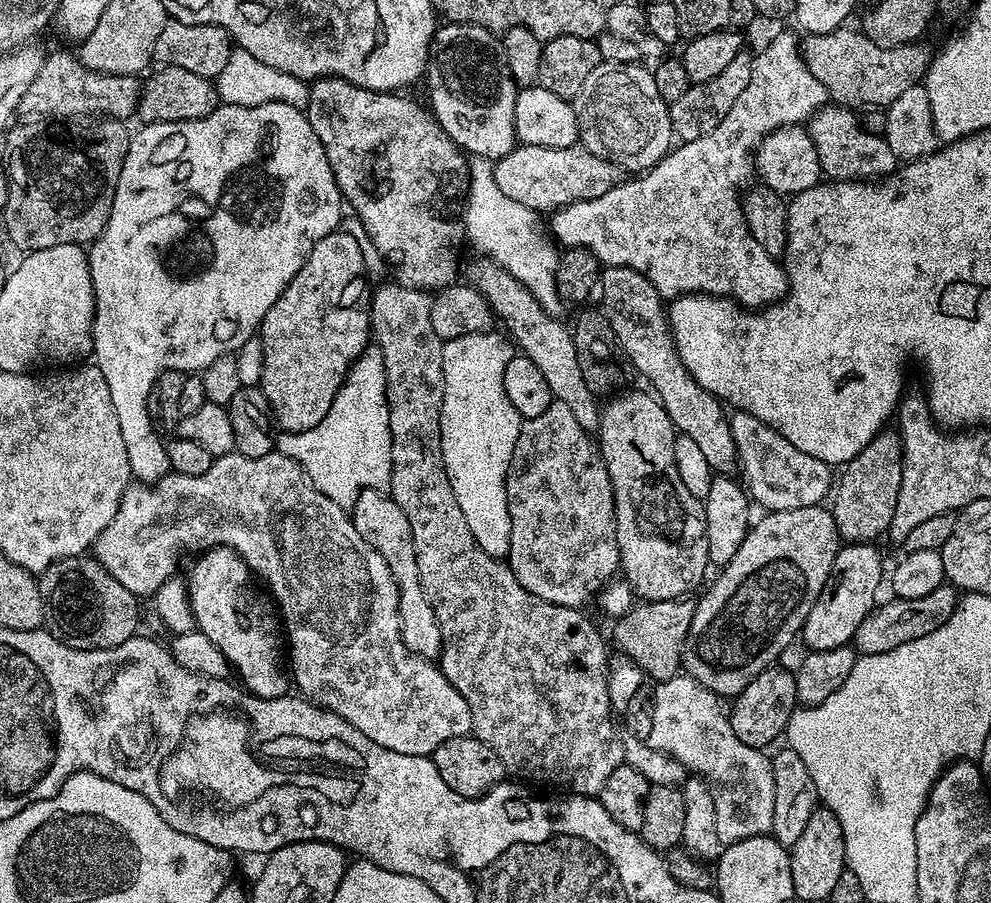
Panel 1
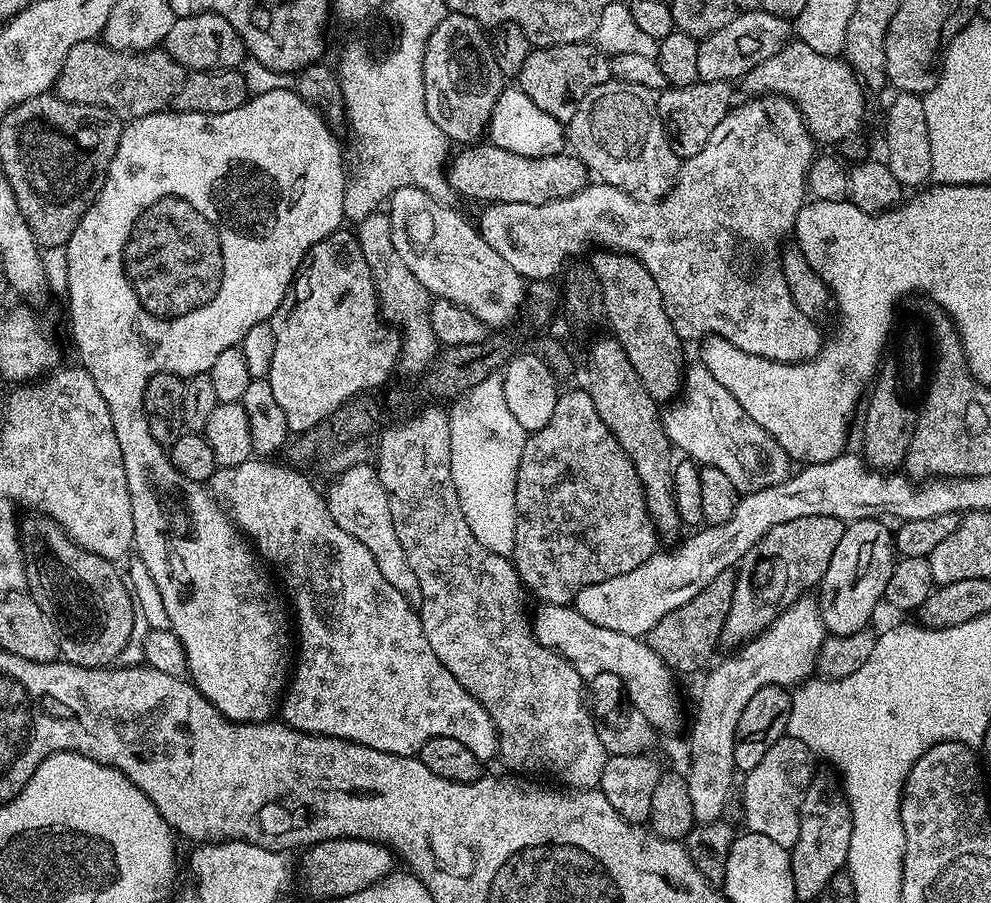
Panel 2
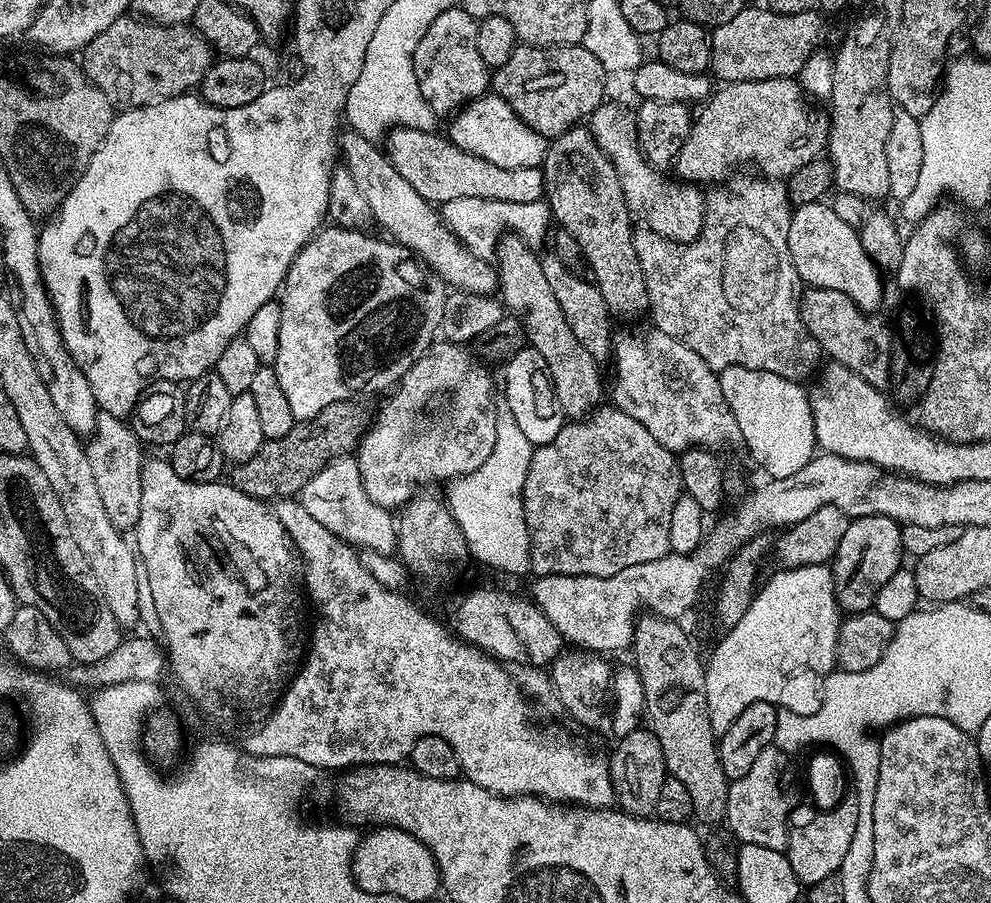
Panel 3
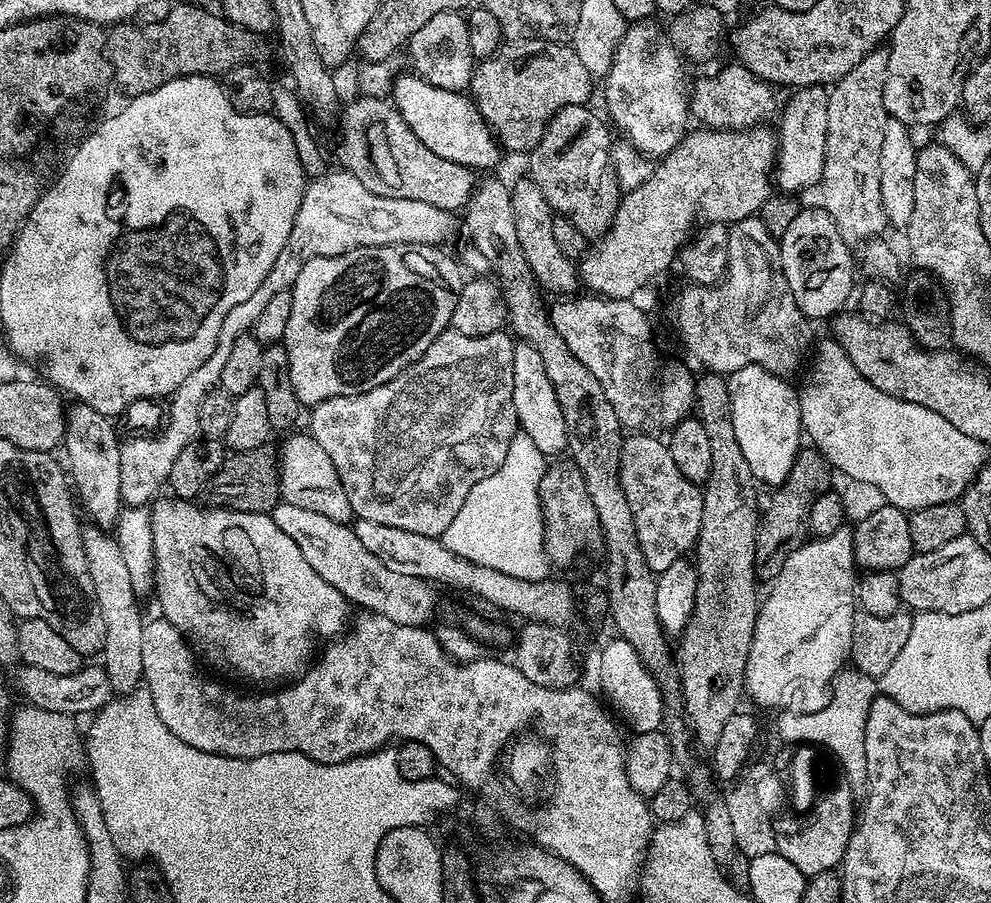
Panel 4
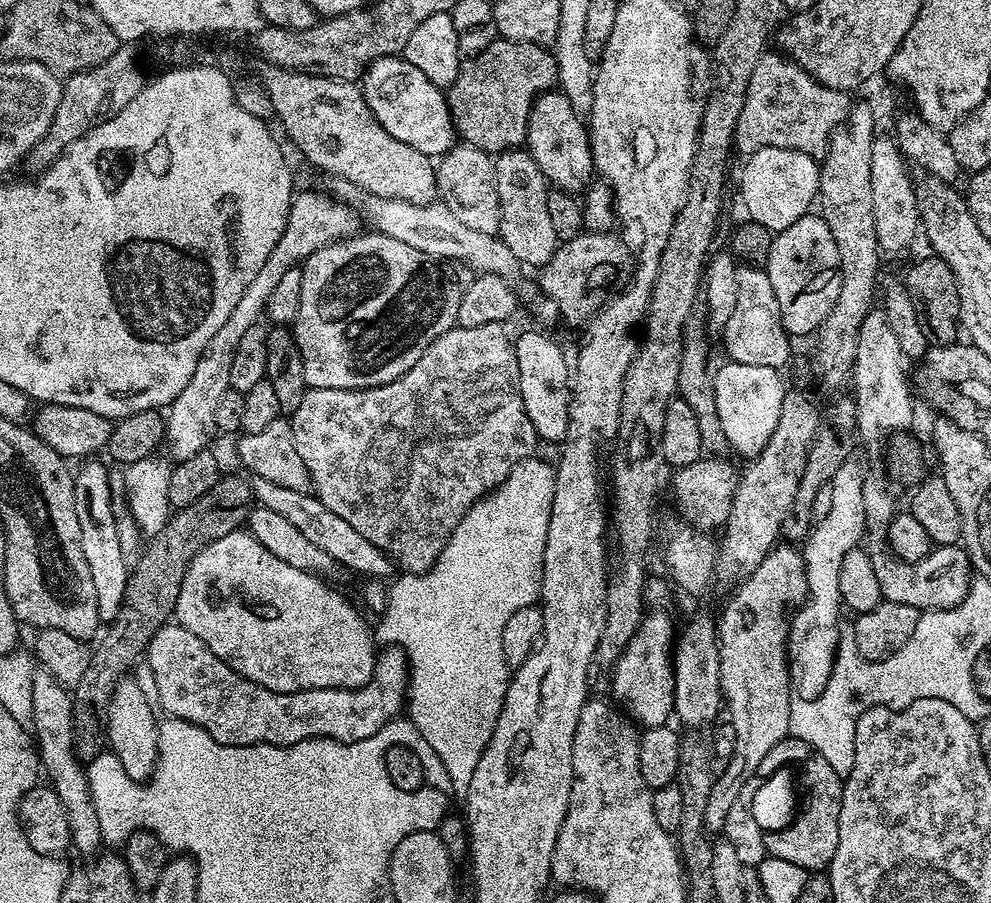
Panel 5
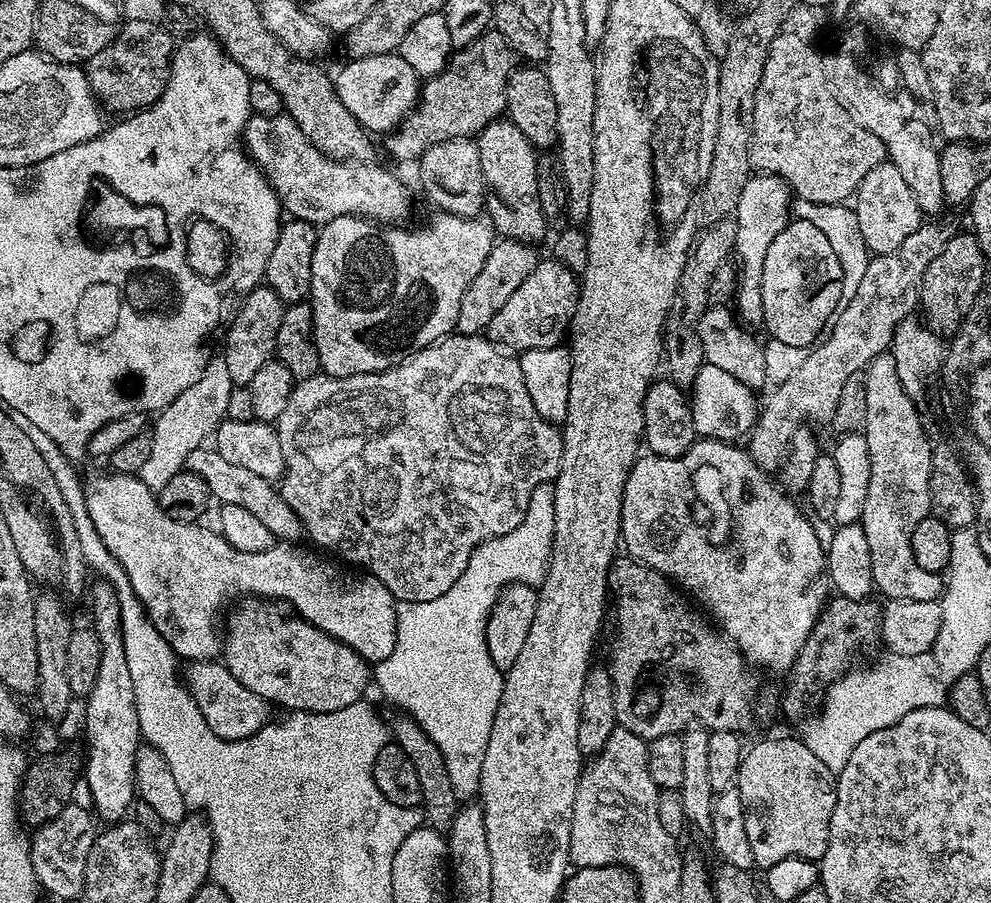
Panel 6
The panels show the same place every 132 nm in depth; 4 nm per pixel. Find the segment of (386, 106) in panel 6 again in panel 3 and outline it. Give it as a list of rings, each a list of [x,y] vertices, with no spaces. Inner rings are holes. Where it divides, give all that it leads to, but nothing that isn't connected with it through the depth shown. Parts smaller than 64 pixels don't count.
[[[479,96],[478,99],[465,104],[449,120],[452,121],[448,124],[446,135],[452,144],[478,158],[486,158],[486,162],[494,162],[494,166],[540,168],[544,163],[549,141],[542,134],[530,130],[530,126],[526,126],[526,122],[518,118],[510,102],[506,102],[501,96]]]

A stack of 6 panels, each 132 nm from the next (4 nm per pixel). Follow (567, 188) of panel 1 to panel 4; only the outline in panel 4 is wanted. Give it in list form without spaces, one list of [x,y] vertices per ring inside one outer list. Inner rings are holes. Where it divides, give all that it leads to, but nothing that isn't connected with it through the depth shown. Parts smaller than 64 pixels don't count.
[[[361,95],[360,100],[352,100],[343,105],[339,113],[340,124],[340,160],[343,171],[354,174],[366,190],[374,190],[374,194],[382,194],[386,198],[410,198],[414,202],[430,202],[430,206],[438,206],[442,210],[456,214],[467,205],[468,199],[476,189],[478,176],[473,169],[462,166],[458,162],[449,162],[439,154],[434,154],[430,146],[422,146],[406,126],[396,105],[379,96]]]

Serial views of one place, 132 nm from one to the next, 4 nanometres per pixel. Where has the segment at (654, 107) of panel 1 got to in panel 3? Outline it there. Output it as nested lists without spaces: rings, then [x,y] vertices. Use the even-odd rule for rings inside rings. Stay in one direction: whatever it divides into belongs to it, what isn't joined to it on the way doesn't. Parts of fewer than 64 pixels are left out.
[[[601,103],[590,117],[590,131],[600,149],[610,158],[622,182],[622,194],[628,203],[628,211],[645,229],[675,240],[677,244],[688,244],[700,236],[706,215],[706,196],[695,184],[679,179],[667,180],[663,171],[651,167],[640,151],[640,139],[636,133],[636,118],[633,109],[620,104]]]

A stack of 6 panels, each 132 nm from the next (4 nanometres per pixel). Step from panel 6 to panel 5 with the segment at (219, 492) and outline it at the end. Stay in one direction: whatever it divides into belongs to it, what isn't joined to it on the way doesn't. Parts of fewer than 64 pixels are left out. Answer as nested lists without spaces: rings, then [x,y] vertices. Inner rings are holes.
[[[252,476],[250,483],[252,495],[259,507],[275,510],[278,514],[282,514],[282,518],[286,518],[286,522],[294,522],[294,526],[298,526],[298,530],[302,530],[302,534],[306,534],[306,538],[310,538],[310,542],[314,542],[314,546],[318,546],[320,550],[326,550],[326,554],[330,554],[337,565],[342,564],[354,572],[361,572],[364,578],[385,578],[384,576],[393,575],[392,557],[387,556],[382,550],[378,550],[378,546],[374,546],[374,542],[362,538],[362,534],[358,534],[358,530],[354,530],[354,526],[350,526],[350,522],[346,522],[343,518],[338,518],[338,514],[326,510],[324,503],[314,494],[309,494],[307,491],[290,490],[286,486],[278,486],[278,482],[266,482],[266,478],[261,476]]]

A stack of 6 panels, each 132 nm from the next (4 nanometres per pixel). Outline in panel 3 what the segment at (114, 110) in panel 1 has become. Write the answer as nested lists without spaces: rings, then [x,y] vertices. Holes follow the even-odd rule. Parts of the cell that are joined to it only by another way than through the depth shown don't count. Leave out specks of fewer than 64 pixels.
[[[125,14],[91,40],[82,49],[83,56],[84,72],[109,98],[139,106],[191,93],[210,70],[214,49],[187,23],[157,24],[136,14]]]

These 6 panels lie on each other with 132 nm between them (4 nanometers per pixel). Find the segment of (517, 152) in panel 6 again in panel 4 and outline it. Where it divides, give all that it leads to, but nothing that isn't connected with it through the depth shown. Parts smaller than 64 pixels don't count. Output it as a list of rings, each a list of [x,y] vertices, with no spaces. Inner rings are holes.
[[[523,178],[511,185],[512,205],[514,206],[514,231],[518,234],[518,242],[522,242],[522,254],[526,254],[526,262],[532,271],[532,279],[545,293],[572,294],[578,288],[578,268],[570,258],[561,253],[560,247],[553,239],[552,221],[554,213],[542,191],[529,178]]]

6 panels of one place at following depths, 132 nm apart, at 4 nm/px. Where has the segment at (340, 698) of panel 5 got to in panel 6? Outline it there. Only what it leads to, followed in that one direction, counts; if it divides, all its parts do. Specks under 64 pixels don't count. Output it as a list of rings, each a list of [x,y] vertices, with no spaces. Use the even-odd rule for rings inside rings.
[[[215,659],[194,660],[187,665],[188,669],[183,669],[182,683],[188,689],[188,693],[194,698],[198,710],[202,710],[202,718],[206,718],[206,726],[214,730],[221,740],[245,740],[247,736],[252,736],[270,722],[270,705],[258,694],[246,690],[234,674],[222,662]]]

